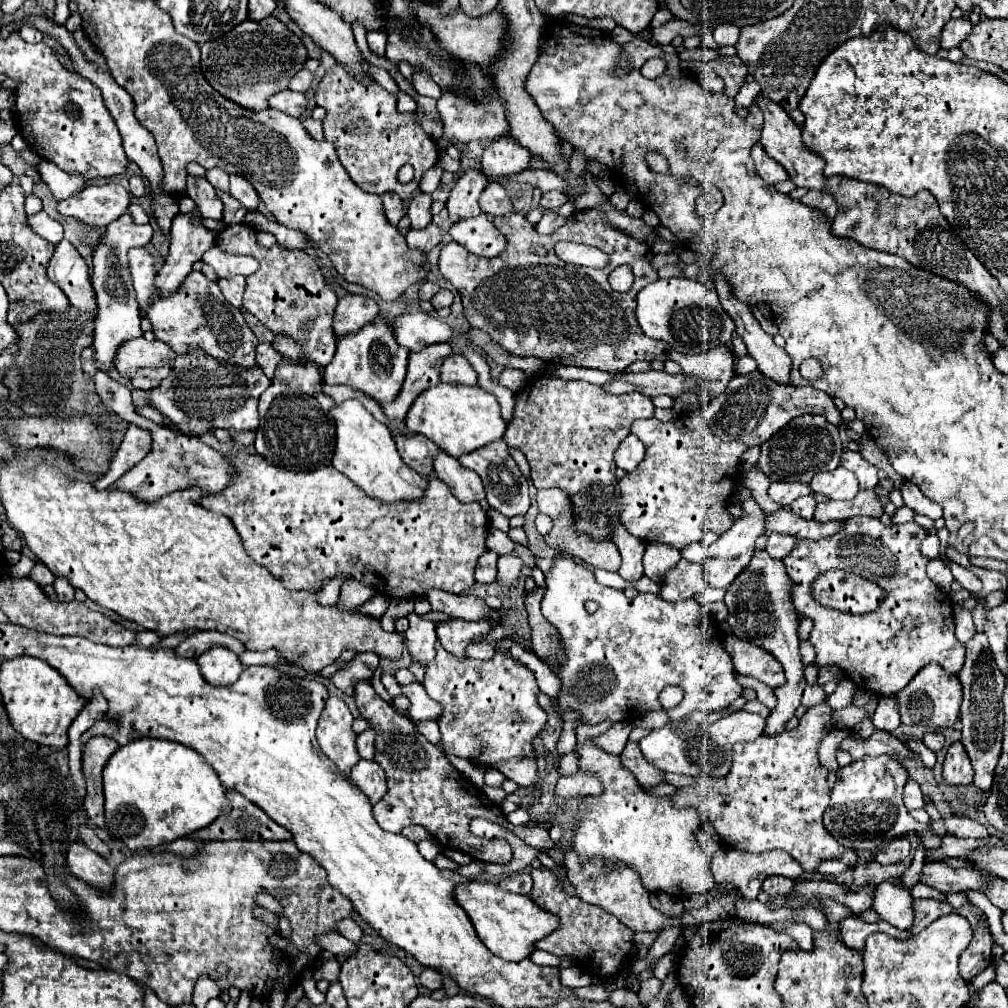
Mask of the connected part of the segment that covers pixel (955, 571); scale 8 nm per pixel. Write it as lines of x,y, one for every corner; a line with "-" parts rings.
942,556
941,559
944,564
950,568
954,578
958,580
964,588
968,588
968,590
972,590
972,592
980,592
980,590
982,590
982,582
980,582
970,570
953,562
948,557
944,558
944,556

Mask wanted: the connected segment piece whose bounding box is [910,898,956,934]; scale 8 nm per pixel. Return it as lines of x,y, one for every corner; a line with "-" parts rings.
916,900
914,902
914,924
912,924
912,934
918,934
922,928
926,928
928,924
932,924
934,920
938,920
944,914
956,912
954,908
950,908
950,904
946,902
938,902
938,900

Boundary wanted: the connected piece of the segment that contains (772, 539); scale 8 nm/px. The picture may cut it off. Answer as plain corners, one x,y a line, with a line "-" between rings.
768,534
768,540
766,540
766,552
774,558
784,558
792,552
794,548
794,538
792,536
786,536
786,534

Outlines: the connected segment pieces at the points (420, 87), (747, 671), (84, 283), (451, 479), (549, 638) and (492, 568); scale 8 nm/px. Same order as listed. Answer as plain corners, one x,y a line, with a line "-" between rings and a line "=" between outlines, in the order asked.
414,72
414,90
422,96
430,96
430,98
436,98
442,94
440,86
424,72
=
736,636
724,638
724,648
730,652
734,668
738,674
752,676
770,688
778,688
786,684
786,676
782,676
782,666
774,656
768,652
762,652
756,644
746,644
746,640
738,640
=
60,240
56,244
54,256
50,258
46,270
50,280
60,286
60,290
78,312
96,318
98,304
88,276
88,266
68,240
=
438,450
434,456
434,474
452,488
460,502
480,502
484,498
480,476
474,470
462,468
462,464
458,464
458,458
446,454
444,450
=
538,586
534,592
526,594
526,610
528,610
530,628
532,628
532,650
536,656
540,656
542,660
554,666
564,656
564,648
558,636
558,630
554,630
552,624
540,612
542,596
544,596
544,588
538,588
=
484,552
476,564
476,582
478,584
490,584
496,580
496,560
498,554
494,552

